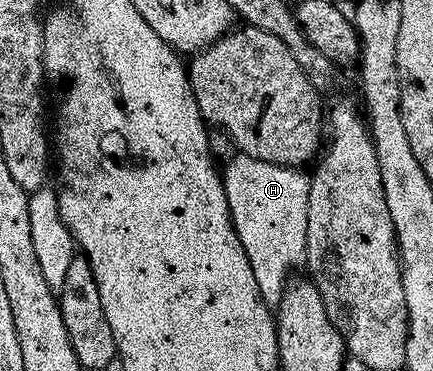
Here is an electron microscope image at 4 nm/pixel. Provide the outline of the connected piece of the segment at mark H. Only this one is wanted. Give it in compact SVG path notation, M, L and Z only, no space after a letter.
M238 153L230 161L225 162L221 170L224 195L228 199L228 211L234 224L236 235L240 239L240 247L244 247L244 255L248 255L248 263L252 263L252 275L256 275L256 287L260 287L260 295L266 304L277 306L282 298L290 272L298 260L306 257L306 236L308 235L308 191L310 177L301 168L289 165L273 165L250 157L247 153Z

